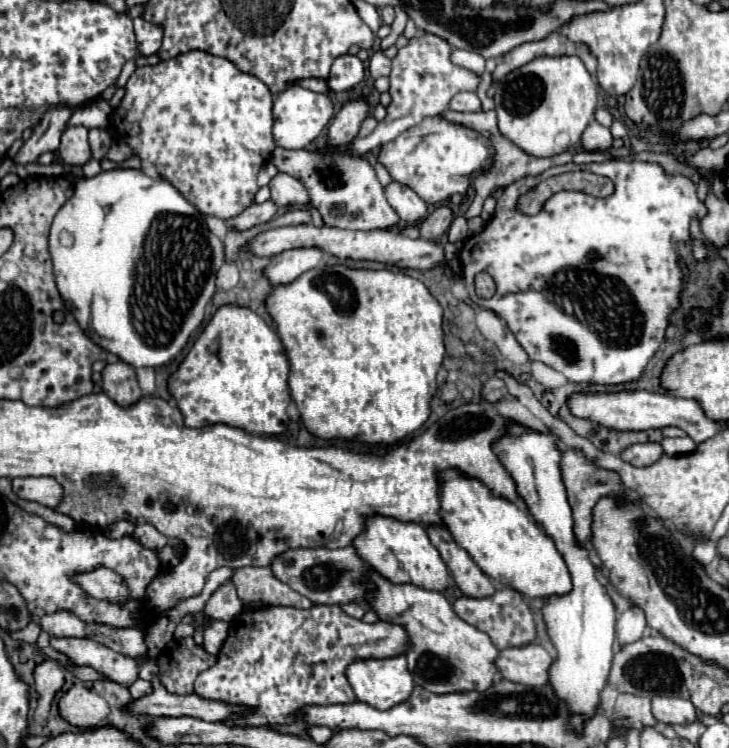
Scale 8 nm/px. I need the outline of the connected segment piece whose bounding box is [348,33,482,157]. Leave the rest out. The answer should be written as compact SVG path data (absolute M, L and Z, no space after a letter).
M424 33L420 37L410 39L410 43L398 51L398 55L392 59L392 73L390 73L390 95L392 101L388 105L388 115L384 121L378 123L378 127L368 135L368 137L356 137L350 145L350 155L362 157L370 153L372 149L378 149L380 145L396 139L402 131L408 127L414 127L420 123L424 117L434 117L440 115L442 111L448 109L450 99L460 93L460 91L476 91L480 85L480 75L476 75L470 69L458 67L450 61L450 45L432 35Z

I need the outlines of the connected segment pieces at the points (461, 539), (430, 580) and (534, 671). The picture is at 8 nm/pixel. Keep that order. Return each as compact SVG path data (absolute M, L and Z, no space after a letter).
M450 469L442 473L440 515L456 543L470 553L474 563L492 579L514 587L528 597L552 597L572 591L570 573L554 541L532 519L530 511L506 499L492 497L478 479L466 479Z
M370 517L362 535L354 539L356 551L364 555L364 561L392 583L410 583L428 591L444 593L450 585L450 571L442 561L438 549L430 543L422 525L402 523L390 517Z
M524 645L510 647L500 653L496 665L500 667L500 675L508 681L522 683L528 687L544 687L550 683L548 669L554 663L554 657L542 645Z

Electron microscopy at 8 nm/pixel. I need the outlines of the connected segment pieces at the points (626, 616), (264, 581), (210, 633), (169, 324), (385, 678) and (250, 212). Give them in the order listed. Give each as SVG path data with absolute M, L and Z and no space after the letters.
M630 605L618 621L616 621L616 631L618 631L618 643L632 643L642 637L642 631L646 627L646 615L638 605Z
M244 567L234 571L234 585L242 601L262 601L264 605L290 605L308 609L312 603L282 583L268 567Z
M214 621L208 629L204 629L204 649L212 655L218 655L224 639L228 637L228 623L226 621Z
M136 169L102 171L100 175L96 175L92 179L82 177L74 187L74 195L62 205L62 209L56 213L56 217L52 221L52 227L50 227L50 255L52 255L52 263L54 263L54 275L56 275L58 291L64 299L64 303L66 303L66 309L72 311L72 315L76 317L82 331L96 345L100 345L108 353L116 355L120 361L124 361L132 367L152 367L152 369L164 367L174 357L178 357L178 353L188 343L190 335L200 327L200 323L204 319L204 309L206 309L208 301L212 299L212 295L216 293L216 289L214 289L216 273L218 273L218 269L222 267L222 263L226 259L224 243L208 231L208 227L204 223L204 215L190 201L186 201L180 195L180 191L176 191L168 181L150 179L142 171L136 171Z
M396 657L396 659L382 659L382 661L360 661L360 663L352 663L346 671L348 681L358 697L358 701L368 703L380 711L386 711L394 705L400 705L404 701L410 699L412 691L414 691L414 679L406 667L406 657Z
M266 201L260 205L250 205L240 215L230 217L226 221L226 225L228 225L228 229L234 229L234 231L246 231L250 227L256 227L260 223L270 221L276 215L276 211L278 211L278 207L272 201Z

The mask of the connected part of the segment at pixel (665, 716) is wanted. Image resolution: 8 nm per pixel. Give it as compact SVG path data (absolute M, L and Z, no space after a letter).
M656 697L652 699L652 715L666 725L690 725L698 719L696 707L684 697Z

